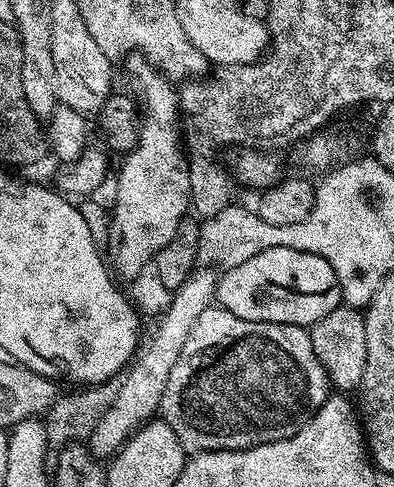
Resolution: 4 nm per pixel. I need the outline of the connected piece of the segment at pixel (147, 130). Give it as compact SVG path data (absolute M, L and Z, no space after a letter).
M132 54L126 57L126 64L131 84L135 87L134 95L141 105L141 123L139 141L133 151L122 157L119 181L115 184L109 264L116 273L124 272L127 278L131 278L144 271L154 261L156 254L179 233L179 226L191 208L191 166L188 153L181 143L176 85L160 74L145 56Z

